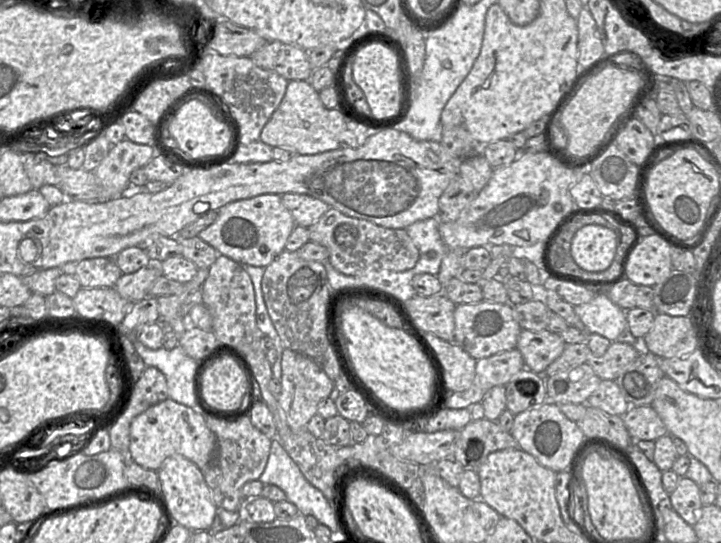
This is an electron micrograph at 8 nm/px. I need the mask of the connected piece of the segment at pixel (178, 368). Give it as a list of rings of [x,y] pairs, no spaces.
[[[135,339],[133,345],[146,367],[155,367],[164,374],[169,398],[199,411],[196,374],[200,359],[188,356],[179,344],[170,351],[163,347],[151,350]]]

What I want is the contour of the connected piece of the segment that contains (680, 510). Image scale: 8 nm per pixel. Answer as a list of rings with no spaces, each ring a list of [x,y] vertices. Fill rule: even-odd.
[[[683,476],[676,489],[670,494],[672,508],[690,525],[694,526],[703,507],[699,494],[699,485]]]

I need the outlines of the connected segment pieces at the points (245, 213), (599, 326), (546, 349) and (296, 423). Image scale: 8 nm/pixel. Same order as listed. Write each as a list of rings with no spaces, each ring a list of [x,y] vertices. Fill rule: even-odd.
[[[261,194],[230,202],[218,210],[217,220],[198,237],[224,255],[242,265],[266,268],[285,250],[288,237],[296,227],[281,195]]]
[[[607,293],[595,294],[590,302],[574,306],[574,312],[589,334],[599,334],[611,342],[627,327],[626,311],[613,303]]]
[[[522,329],[516,349],[524,359],[524,367],[537,374],[544,374],[546,368],[562,354],[565,345],[560,334],[548,329],[538,332]]]
[[[284,349],[282,353],[281,370],[281,393],[278,402],[292,431],[302,431],[317,414],[319,403],[329,397],[334,389],[334,381],[312,359],[291,349]]]

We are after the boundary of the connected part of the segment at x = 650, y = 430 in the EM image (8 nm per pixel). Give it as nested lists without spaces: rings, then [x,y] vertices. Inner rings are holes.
[[[652,405],[631,406],[622,418],[634,441],[655,441],[668,433],[664,422]]]

